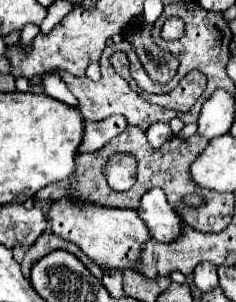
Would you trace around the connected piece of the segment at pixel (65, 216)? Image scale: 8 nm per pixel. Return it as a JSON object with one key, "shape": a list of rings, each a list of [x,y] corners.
{"shape":[[[59,199],[49,205],[49,221],[51,231],[75,245],[91,257],[103,269],[131,269],[139,261],[139,247],[151,239],[145,223],[139,219],[137,211],[133,209],[115,209],[115,207],[101,207],[93,203],[71,203],[69,199]]]}

